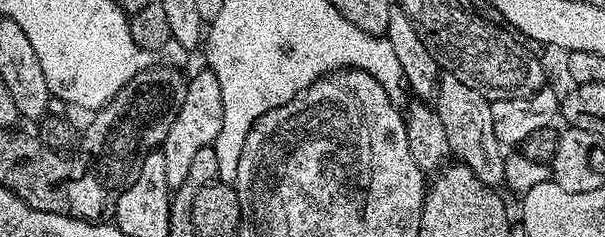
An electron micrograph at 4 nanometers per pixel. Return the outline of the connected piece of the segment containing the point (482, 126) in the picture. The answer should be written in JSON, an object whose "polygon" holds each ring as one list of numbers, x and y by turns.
{"polygon":[[447,71,439,78,439,89,433,98,433,108,444,124,454,160,467,165,469,171,473,171,473,175,481,179,483,185,502,186,505,153,497,139,497,131,493,131,493,111,488,94,482,89,472,87,459,74]]}

